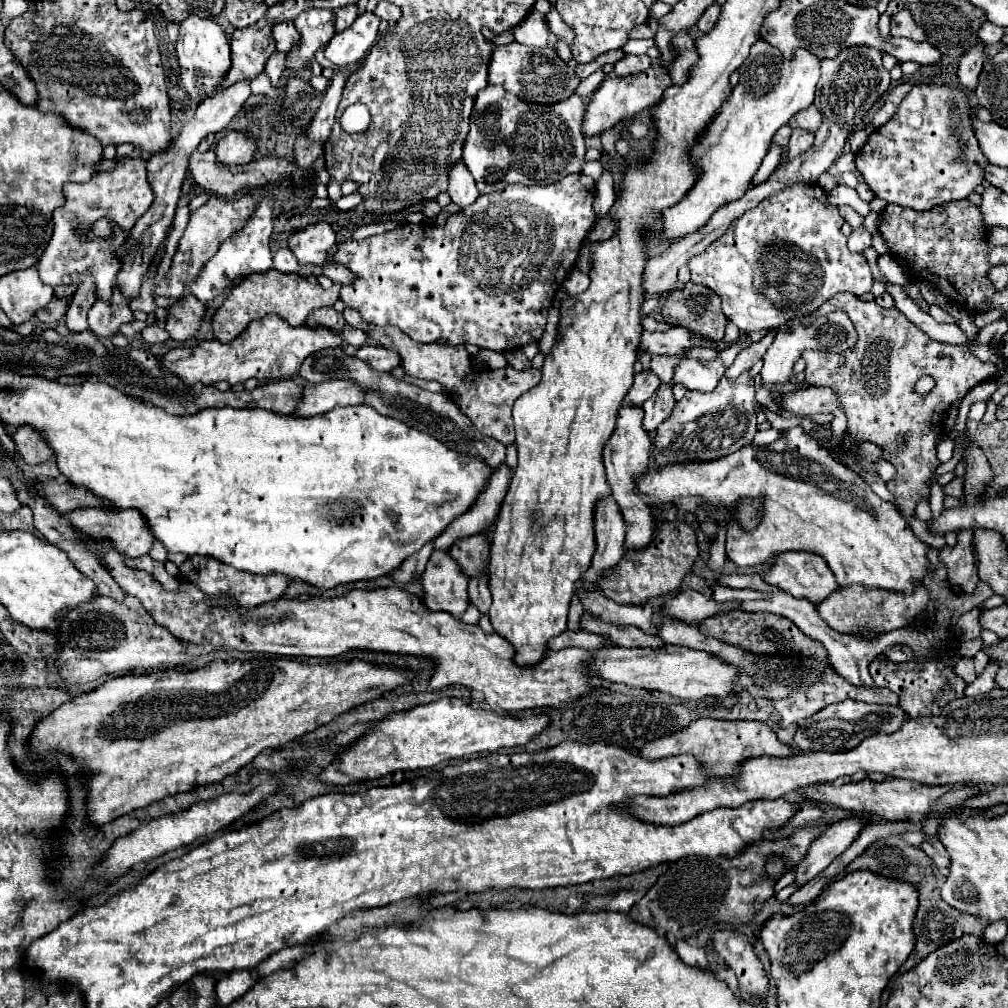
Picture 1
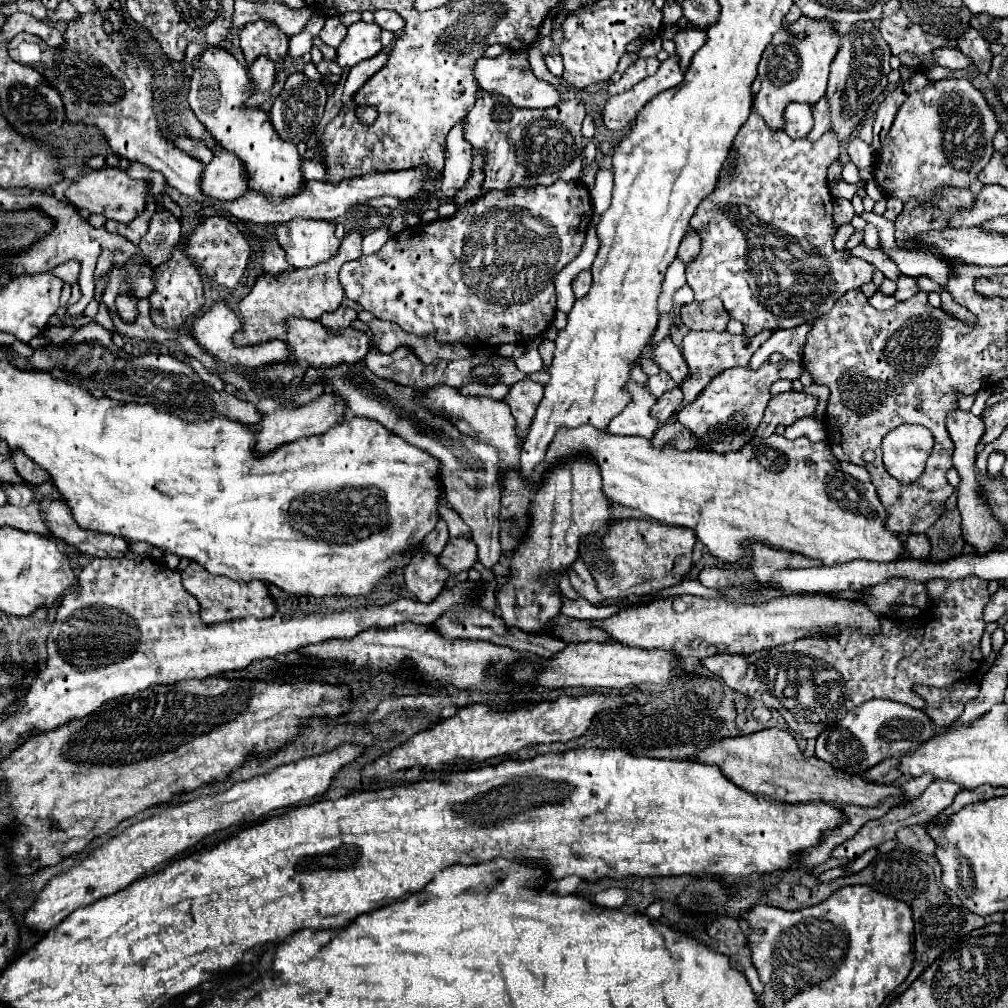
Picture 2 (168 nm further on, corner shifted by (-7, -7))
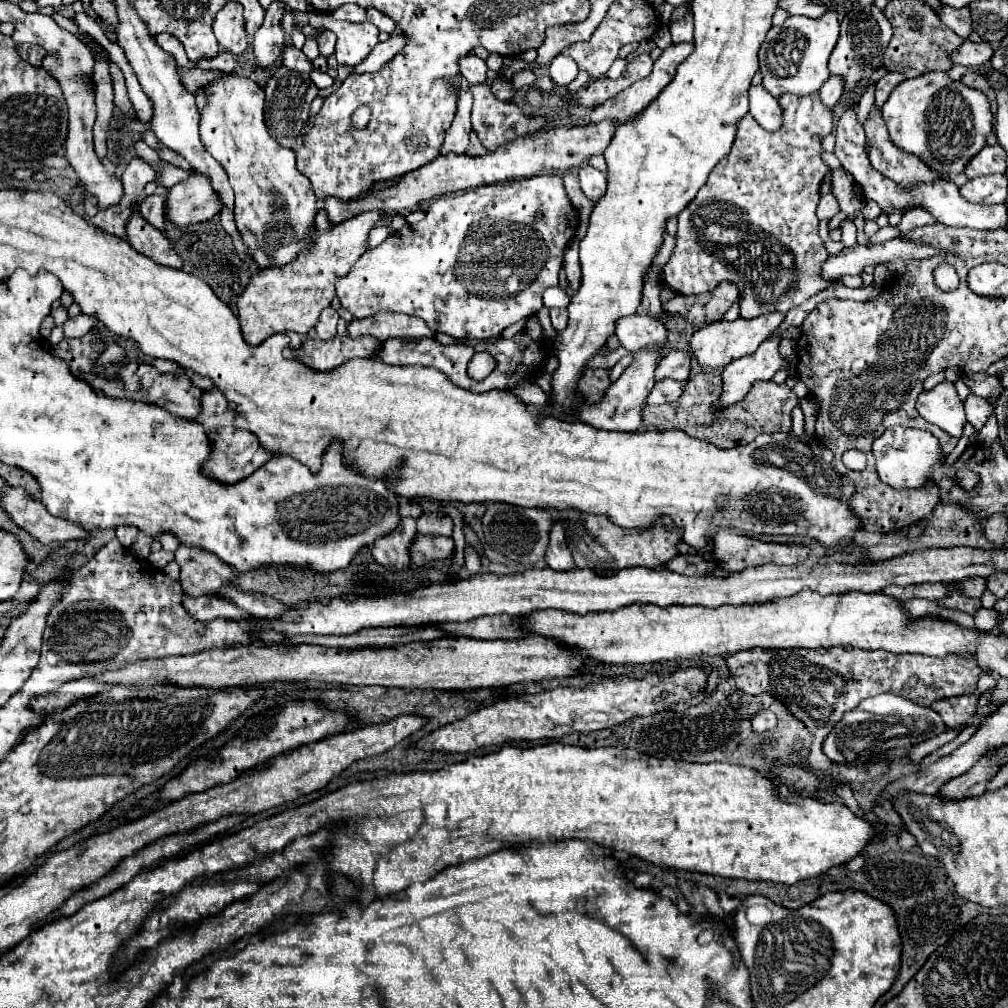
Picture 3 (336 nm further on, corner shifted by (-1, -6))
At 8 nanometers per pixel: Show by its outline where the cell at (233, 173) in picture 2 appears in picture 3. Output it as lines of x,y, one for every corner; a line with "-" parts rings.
192,174
188,180
178,182
166,198
166,220
176,228
188,228
198,222
210,220
220,212
218,196
210,180
202,174

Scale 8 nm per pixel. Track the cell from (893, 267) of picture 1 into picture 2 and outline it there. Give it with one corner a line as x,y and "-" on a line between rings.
858,245
858,247
852,249
852,253
858,255
858,257
862,257
864,261
870,261
876,269
880,269
880,271
884,273
886,279
898,281
900,271
896,269
896,265
894,265
894,263
880,251
880,249
868,249
868,247
864,247
864,245

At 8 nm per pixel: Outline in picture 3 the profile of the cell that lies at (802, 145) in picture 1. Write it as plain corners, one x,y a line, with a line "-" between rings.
830,76
830,78
822,84
822,88
820,88
820,98
822,98
822,102
824,102
828,108
834,108
836,102
840,100
842,92
844,92
842,76

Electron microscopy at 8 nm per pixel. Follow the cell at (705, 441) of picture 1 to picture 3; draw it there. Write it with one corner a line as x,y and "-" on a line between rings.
768,338
766,344
760,344
758,350
750,356
732,360
722,372
724,392
720,396
720,404
736,404
746,396
750,386
756,380
770,380
780,368
786,368
786,362
778,354
778,338

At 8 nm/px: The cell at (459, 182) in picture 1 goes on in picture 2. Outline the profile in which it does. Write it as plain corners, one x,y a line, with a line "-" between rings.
462,123
454,125
446,141
446,167
440,183
440,193
452,199
462,191
472,175
472,147
464,141

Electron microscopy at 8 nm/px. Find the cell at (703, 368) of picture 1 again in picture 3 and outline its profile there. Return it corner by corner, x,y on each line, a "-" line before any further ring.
646,314
626,316
616,324
616,336
628,352
636,352
646,344
666,346
666,334
668,330
664,328
664,324
658,324
658,320

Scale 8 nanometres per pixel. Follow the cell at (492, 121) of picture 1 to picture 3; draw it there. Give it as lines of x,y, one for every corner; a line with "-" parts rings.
478,84
478,86
470,86
470,92
474,96
474,108
472,108
472,128
478,132
478,138
482,140
482,144
488,150
496,150
498,146
516,140
518,136
526,136
532,134
540,128
546,128
546,120
544,118
528,118
522,114
522,110
516,104
510,102
500,102
494,94
492,94
492,84

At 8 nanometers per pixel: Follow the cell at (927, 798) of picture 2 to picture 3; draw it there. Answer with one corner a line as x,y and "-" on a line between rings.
998,752
984,756
982,760
978,760
978,764
974,764
970,768
970,772
958,776
956,780
950,780
948,784
942,786
940,794
942,798
948,800
960,800
960,798
968,798
968,796
980,796
986,792
986,784
996,776
996,772
1000,770
998,764
994,764
994,756

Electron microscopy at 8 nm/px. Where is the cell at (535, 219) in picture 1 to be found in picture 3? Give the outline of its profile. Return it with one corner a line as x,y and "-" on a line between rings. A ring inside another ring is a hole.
544,174
544,176
534,176
528,180
514,180
514,182
506,182
506,184
492,184
486,188
474,188
470,192
458,194
458,196
442,196
438,200
434,200
424,216
422,222
418,222
416,226
404,226
402,230
394,232
392,236
388,236
382,244
378,244
376,248
370,248
362,254
362,258
354,264
354,268
350,270
348,276
338,278
336,282
336,294
340,298
340,304
344,310
348,310
354,318
366,318
366,316
374,316
378,312
400,312
400,314
408,314
408,316
416,316
422,318
430,330
434,332
444,332
452,338
472,338
472,340
490,340
490,338
500,338
500,334
504,332
504,328
526,320
528,316
536,314
542,308
542,292
548,286
556,286
558,284
558,274
562,268
562,256
564,256
564,248
568,246
570,238
574,236
578,226
578,214
572,206
572,202
566,196
564,184
560,176
554,174
-
540,212
542,218
536,220
534,214

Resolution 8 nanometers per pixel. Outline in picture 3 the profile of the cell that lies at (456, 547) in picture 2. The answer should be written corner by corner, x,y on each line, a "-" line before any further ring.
416,534
412,546
410,546
410,558
416,566
428,564
432,560
444,560
452,554
454,540
446,536
424,536

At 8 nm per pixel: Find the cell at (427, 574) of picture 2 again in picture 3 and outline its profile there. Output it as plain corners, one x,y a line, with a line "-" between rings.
402,518
398,528
382,538
378,538
372,546
372,556
388,570
404,570
410,564
410,544
416,536
416,520

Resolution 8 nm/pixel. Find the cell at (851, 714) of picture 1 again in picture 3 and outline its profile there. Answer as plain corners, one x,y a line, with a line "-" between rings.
882,694
866,698
858,708
846,712
846,716
842,716
842,720
828,734
822,750
834,764
854,764
864,768
870,760
874,760
890,748
914,746
942,734
944,730
946,726
942,718
932,708
910,704
910,700
902,700
902,696

